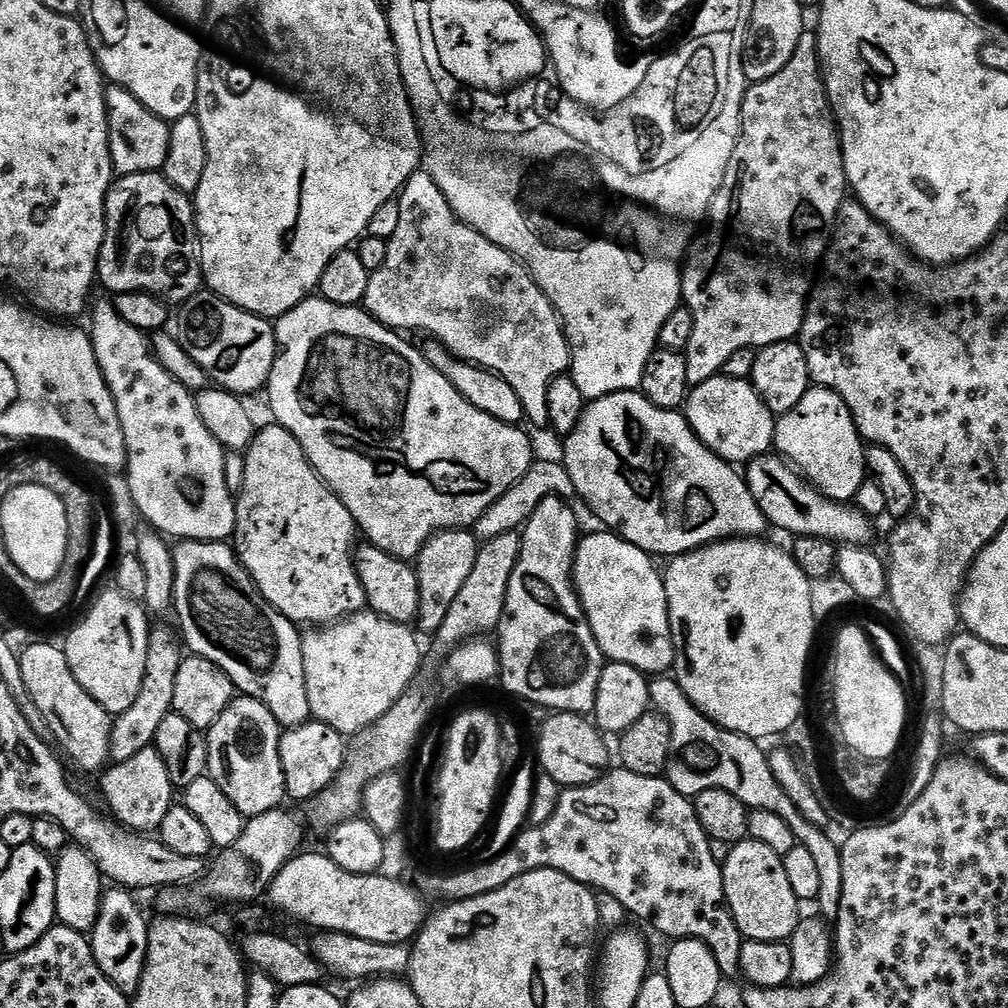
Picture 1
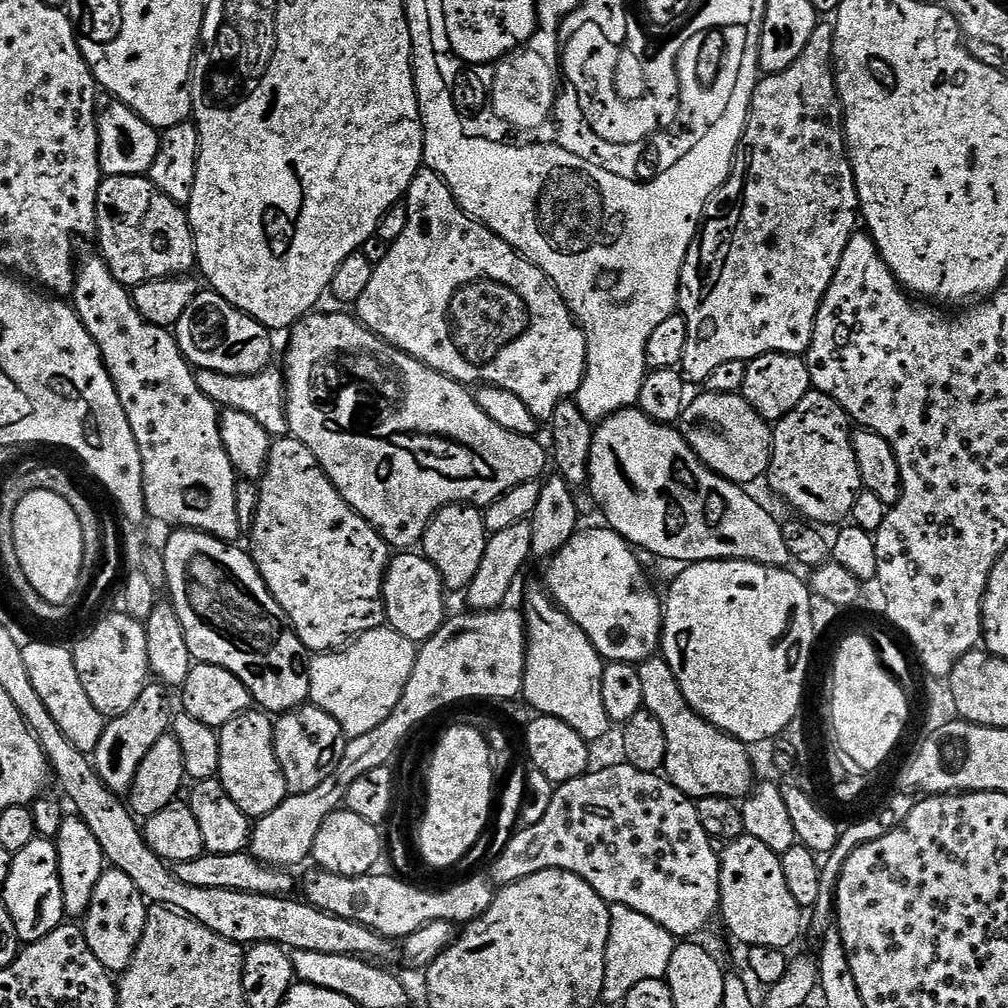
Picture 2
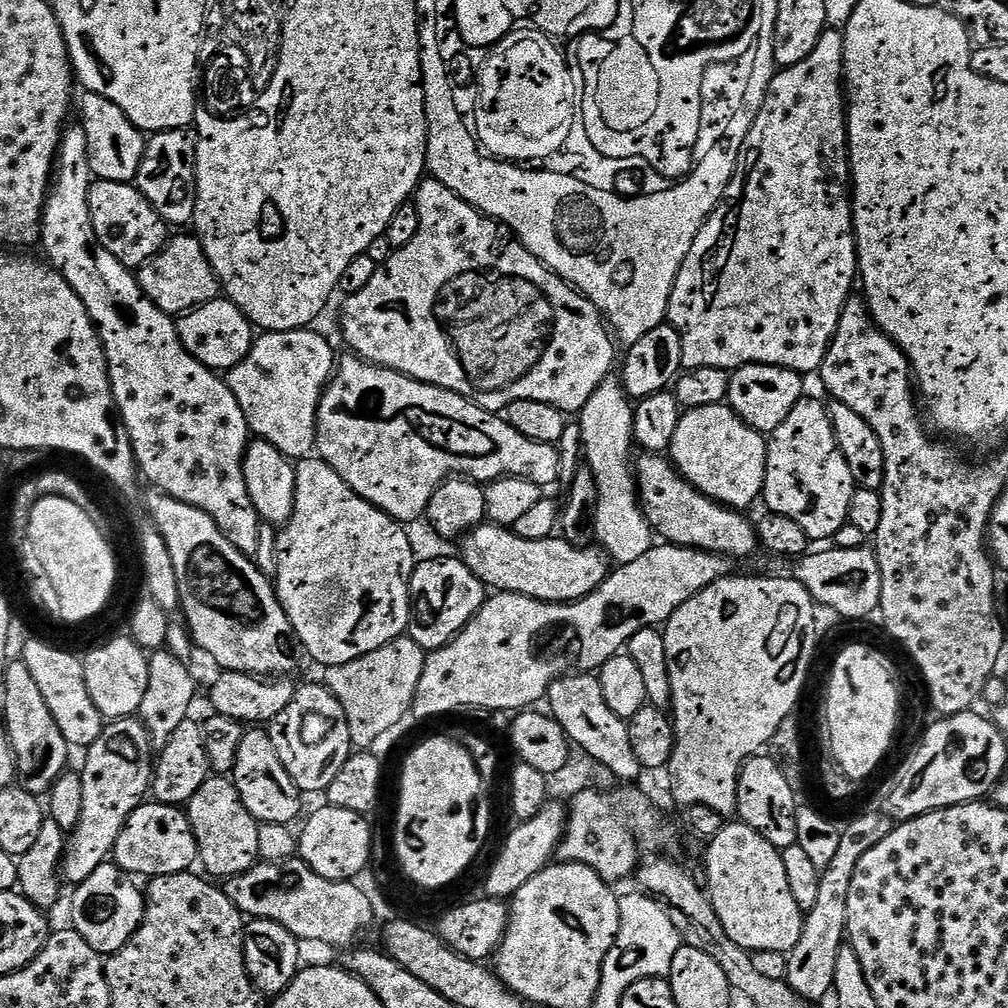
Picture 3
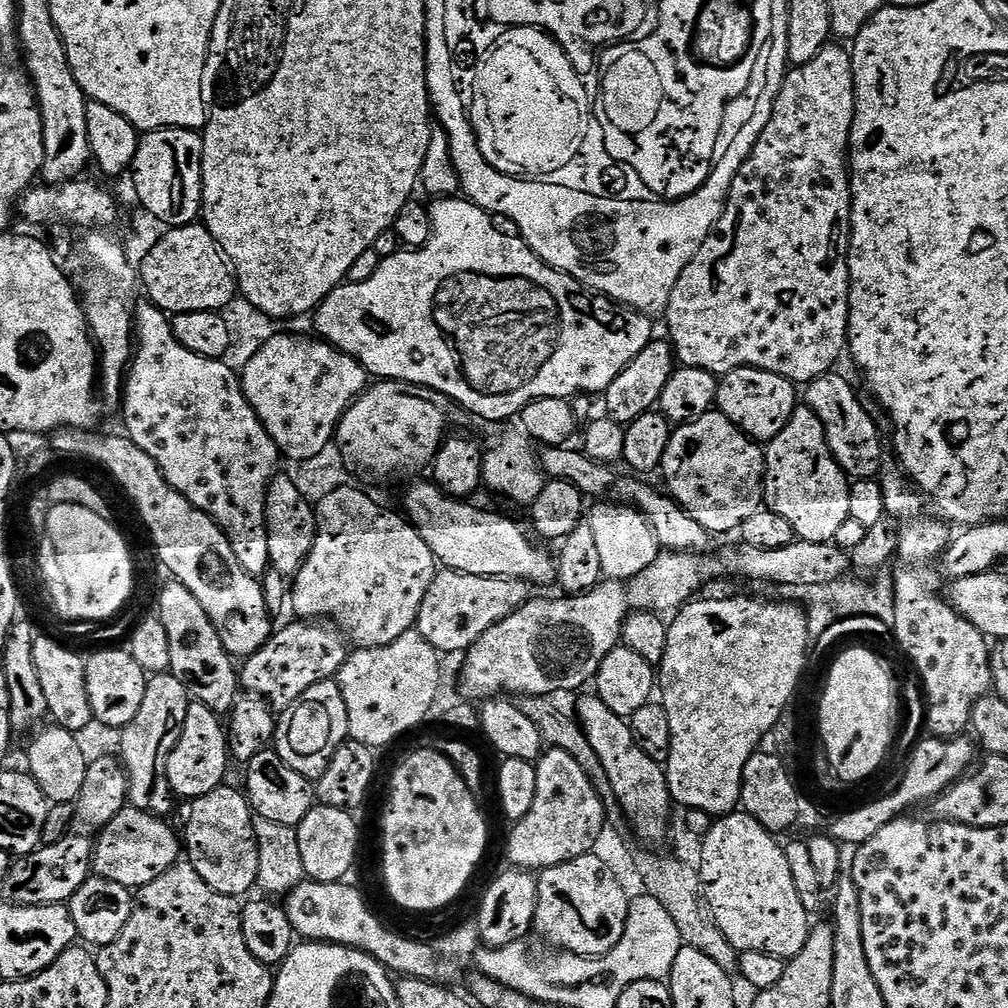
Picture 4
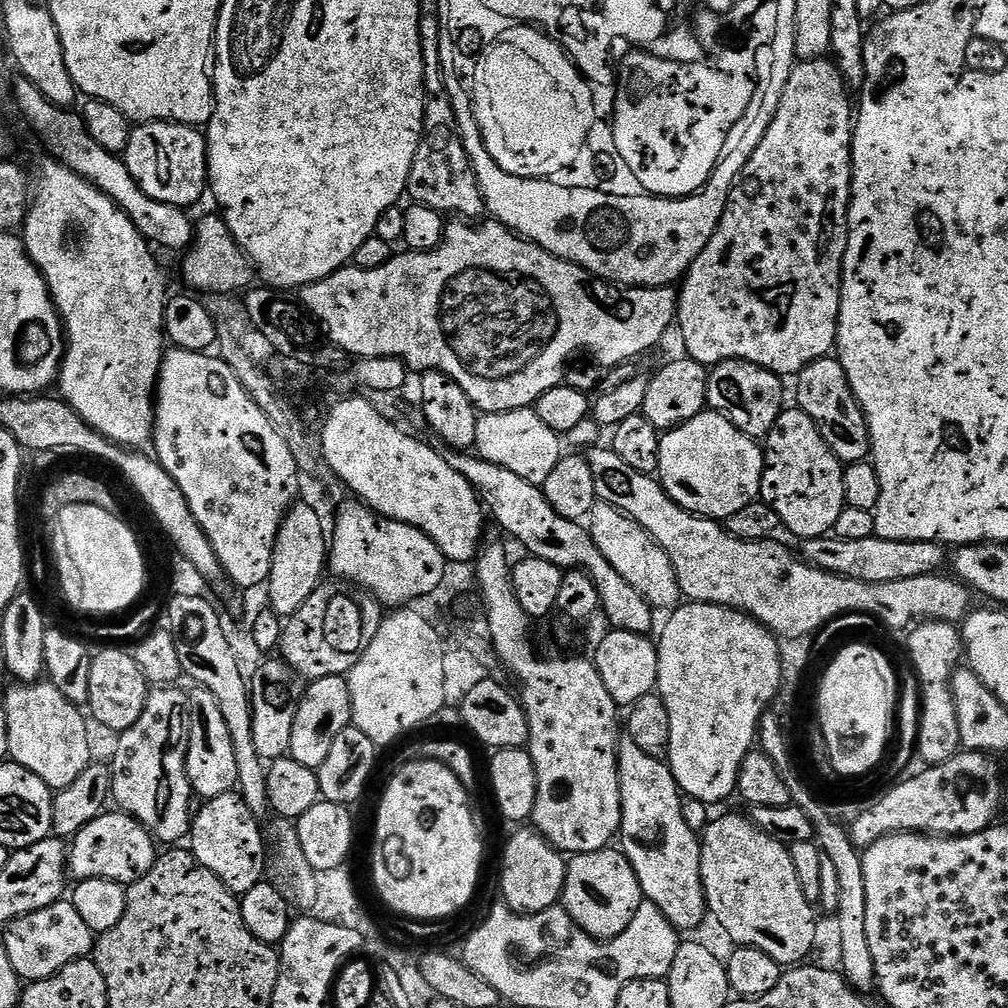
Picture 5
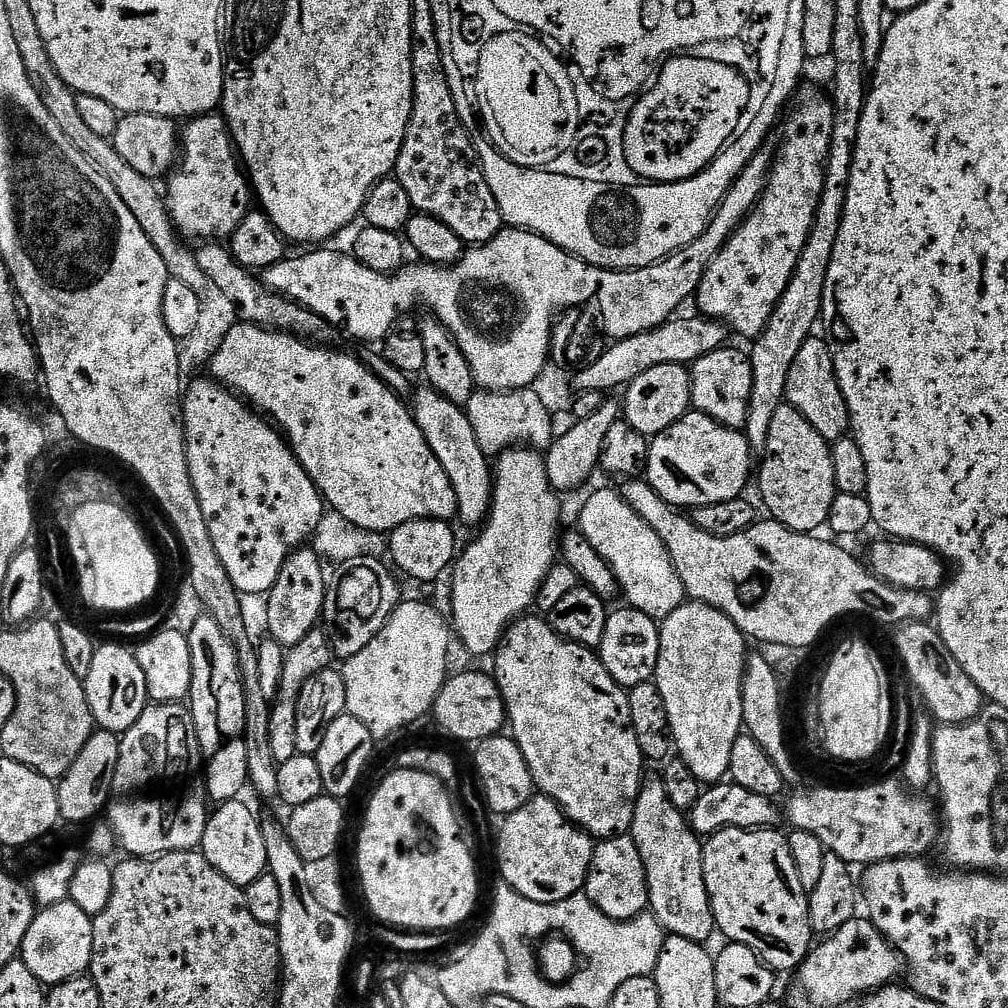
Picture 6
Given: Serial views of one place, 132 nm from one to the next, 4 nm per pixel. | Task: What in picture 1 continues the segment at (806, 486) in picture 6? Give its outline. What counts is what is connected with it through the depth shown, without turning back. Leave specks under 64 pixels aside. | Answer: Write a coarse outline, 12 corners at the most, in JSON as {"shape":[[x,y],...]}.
{"shape":[[809,387],[775,451],[823,496],[855,501],[866,444],[846,402]]}

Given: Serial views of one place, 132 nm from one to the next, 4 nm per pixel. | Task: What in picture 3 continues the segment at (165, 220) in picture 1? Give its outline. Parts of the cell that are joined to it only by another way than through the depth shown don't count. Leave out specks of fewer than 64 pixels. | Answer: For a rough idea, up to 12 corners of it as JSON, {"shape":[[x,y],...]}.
{"shape":[[96,180],[94,234],[130,269],[154,258],[169,225],[135,183]]}

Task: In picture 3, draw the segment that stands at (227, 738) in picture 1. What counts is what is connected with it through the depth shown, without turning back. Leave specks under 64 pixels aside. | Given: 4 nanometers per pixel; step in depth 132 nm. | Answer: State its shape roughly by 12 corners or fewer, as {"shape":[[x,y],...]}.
{"shape":[[263,727],[245,731],[230,779],[260,824],[288,826],[301,790]]}

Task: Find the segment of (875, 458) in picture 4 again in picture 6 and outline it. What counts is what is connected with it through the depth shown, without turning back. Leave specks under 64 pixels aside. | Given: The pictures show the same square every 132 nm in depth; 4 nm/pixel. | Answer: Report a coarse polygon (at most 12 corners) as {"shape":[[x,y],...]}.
{"shape":[[809,336],[786,400],[829,442],[849,431],[833,349]]}

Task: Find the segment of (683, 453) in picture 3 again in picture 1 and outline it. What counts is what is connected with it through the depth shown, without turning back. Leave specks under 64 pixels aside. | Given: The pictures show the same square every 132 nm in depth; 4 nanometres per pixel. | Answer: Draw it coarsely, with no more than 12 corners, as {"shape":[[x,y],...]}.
{"shape":[[711,376],[682,411],[733,466],[773,451],[776,417],[751,379]]}

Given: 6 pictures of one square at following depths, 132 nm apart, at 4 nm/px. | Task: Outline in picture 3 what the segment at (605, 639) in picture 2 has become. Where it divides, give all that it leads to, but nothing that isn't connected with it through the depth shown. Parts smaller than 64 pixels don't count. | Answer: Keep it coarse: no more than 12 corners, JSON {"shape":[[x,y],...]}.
{"shape":[[485,522],[463,537],[485,589],[548,604],[586,598],[603,547],[522,538]]}

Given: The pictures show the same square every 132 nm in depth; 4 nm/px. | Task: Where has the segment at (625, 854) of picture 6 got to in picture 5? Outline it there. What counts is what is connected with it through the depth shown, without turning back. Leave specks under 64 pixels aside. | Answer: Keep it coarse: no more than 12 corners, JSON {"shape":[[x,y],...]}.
{"shape":[[609,846],[567,861],[562,907],[593,940],[613,940],[644,900]]}

